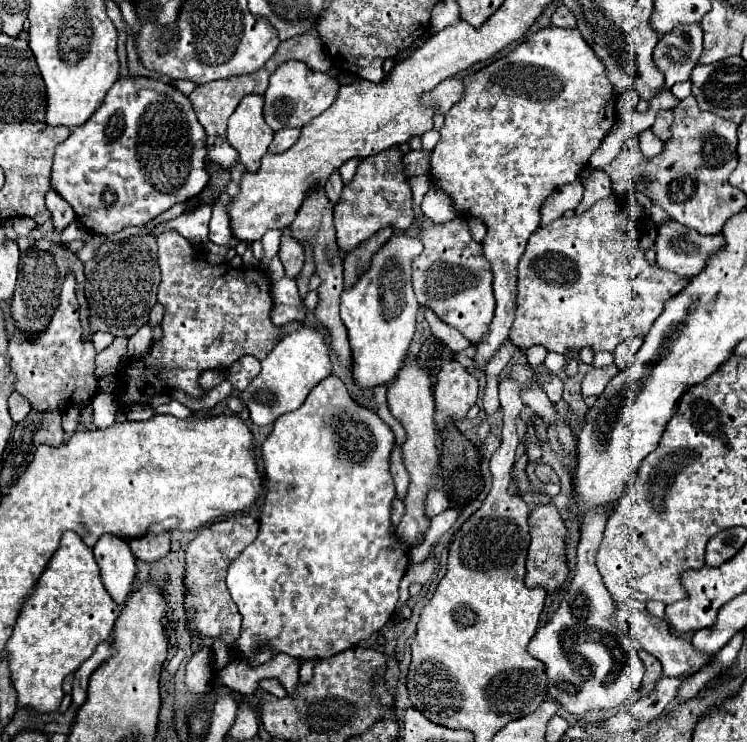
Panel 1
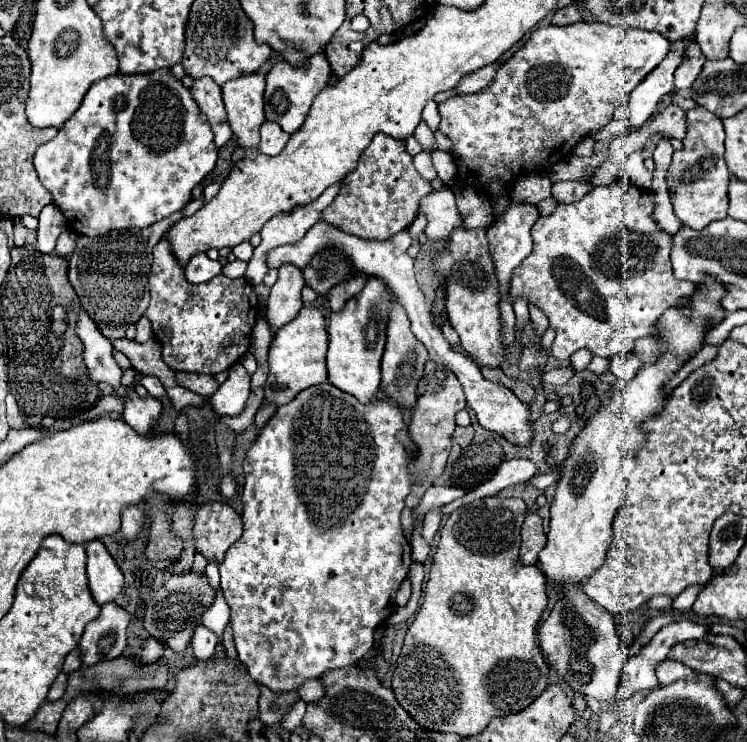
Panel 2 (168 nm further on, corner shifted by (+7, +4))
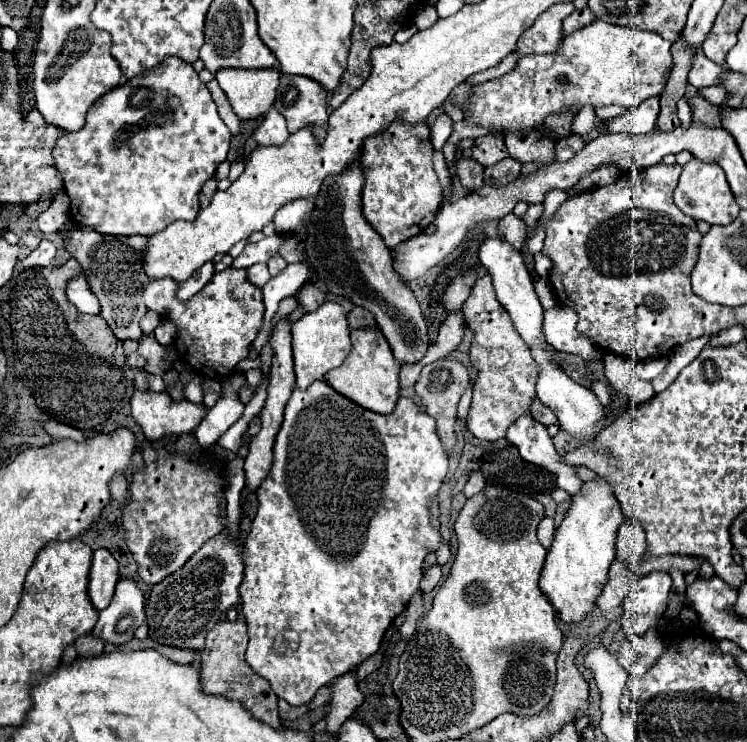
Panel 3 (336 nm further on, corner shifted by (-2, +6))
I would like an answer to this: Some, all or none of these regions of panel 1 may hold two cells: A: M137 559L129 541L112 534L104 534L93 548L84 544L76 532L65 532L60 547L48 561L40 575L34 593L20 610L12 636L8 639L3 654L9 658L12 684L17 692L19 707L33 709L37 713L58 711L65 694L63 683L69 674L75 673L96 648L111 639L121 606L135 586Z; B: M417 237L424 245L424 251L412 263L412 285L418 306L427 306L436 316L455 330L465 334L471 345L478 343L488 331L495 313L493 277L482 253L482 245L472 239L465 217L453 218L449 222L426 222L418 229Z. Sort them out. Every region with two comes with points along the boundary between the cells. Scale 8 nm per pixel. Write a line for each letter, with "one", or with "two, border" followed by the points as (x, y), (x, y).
A: two, border (93, 548), (92, 552), (99, 569), (103, 587), (120, 607)
B: one

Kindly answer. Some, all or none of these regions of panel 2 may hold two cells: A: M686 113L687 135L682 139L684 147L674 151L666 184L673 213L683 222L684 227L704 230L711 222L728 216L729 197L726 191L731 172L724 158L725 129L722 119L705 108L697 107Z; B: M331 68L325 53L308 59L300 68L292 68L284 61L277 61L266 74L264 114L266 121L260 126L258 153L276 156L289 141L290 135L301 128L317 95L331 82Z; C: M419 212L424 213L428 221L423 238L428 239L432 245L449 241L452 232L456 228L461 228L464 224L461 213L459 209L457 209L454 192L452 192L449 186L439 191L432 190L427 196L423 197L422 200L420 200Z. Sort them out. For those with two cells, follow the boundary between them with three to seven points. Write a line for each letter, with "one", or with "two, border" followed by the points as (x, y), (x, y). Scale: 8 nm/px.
A: one
B: two, border (266, 121), (274, 121), (286, 133), (290, 134)
C: one

